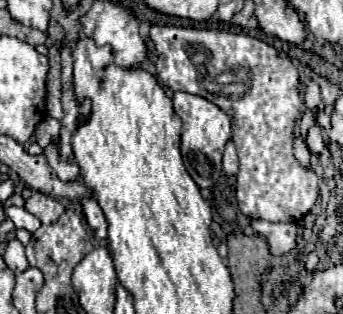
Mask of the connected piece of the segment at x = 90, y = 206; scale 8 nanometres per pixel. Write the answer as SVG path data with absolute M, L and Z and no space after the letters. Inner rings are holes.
M86 198L86 200L82 202L82 208L84 208L84 216L86 216L86 222L88 222L88 226L92 228L94 236L96 236L98 240L106 240L106 236L108 236L106 228L108 228L108 224L106 224L104 212L100 210L98 202L96 202L94 198Z

